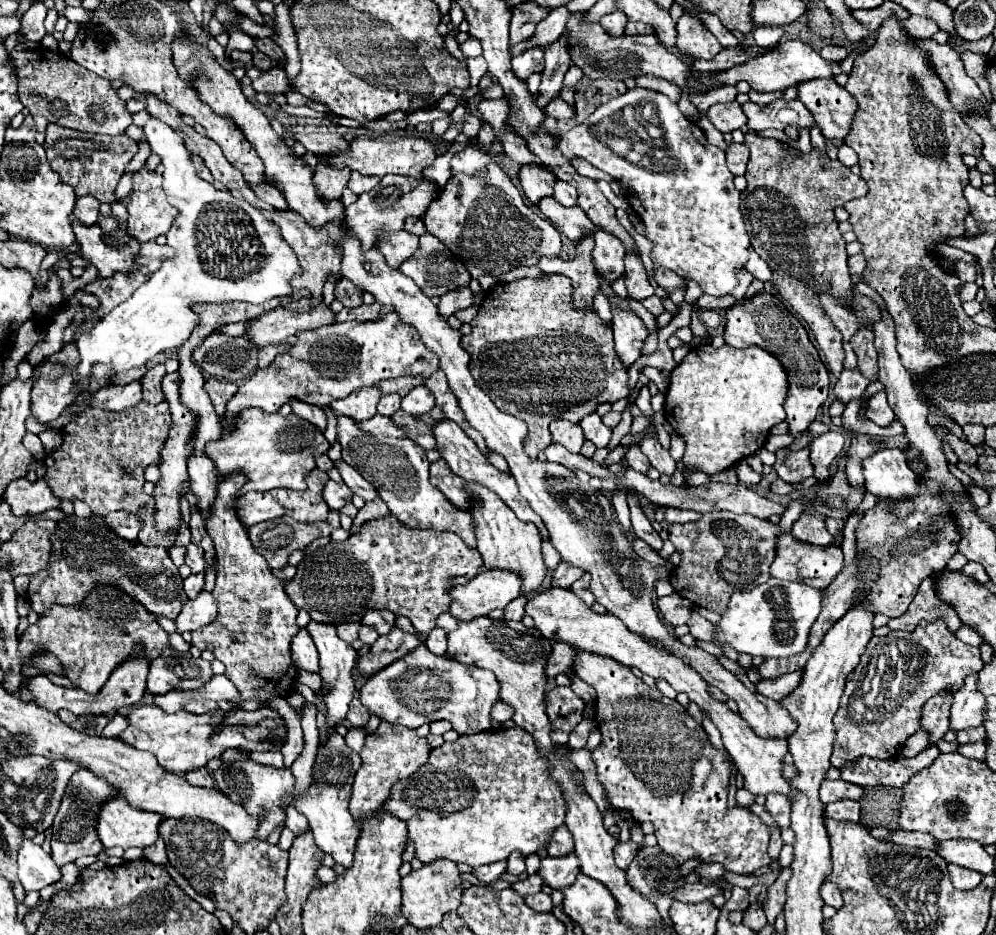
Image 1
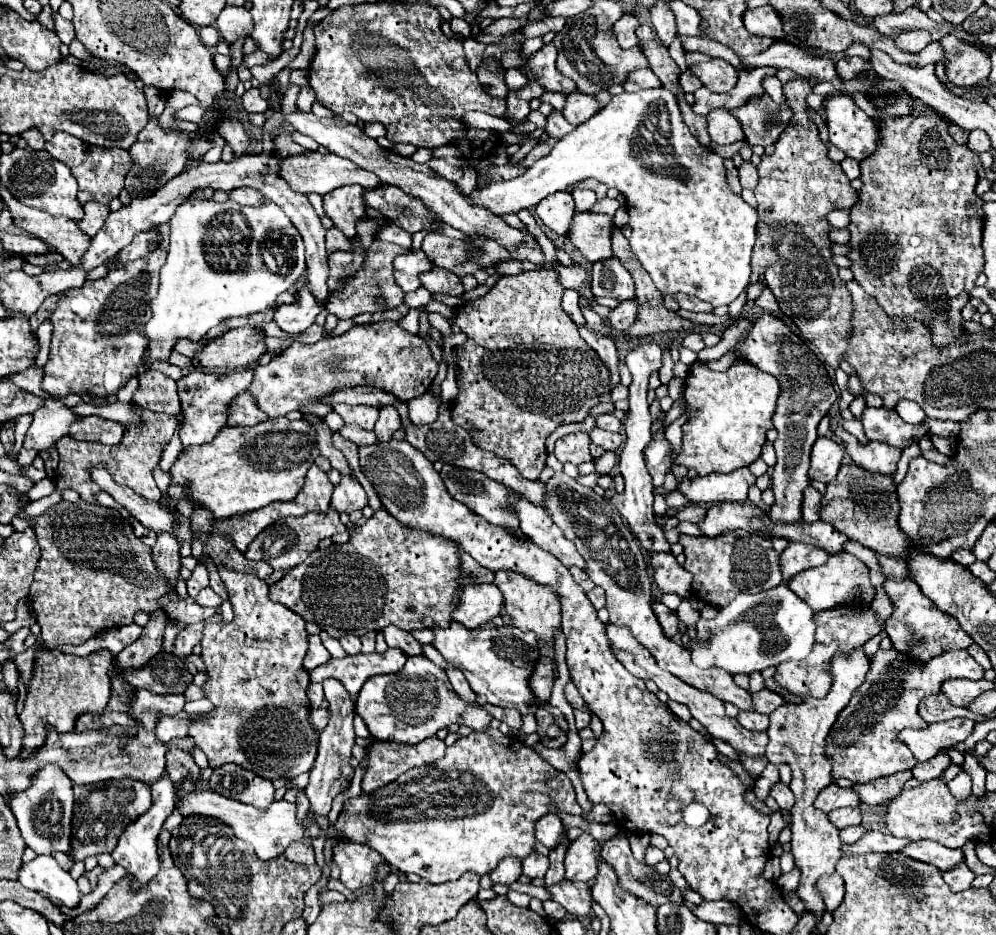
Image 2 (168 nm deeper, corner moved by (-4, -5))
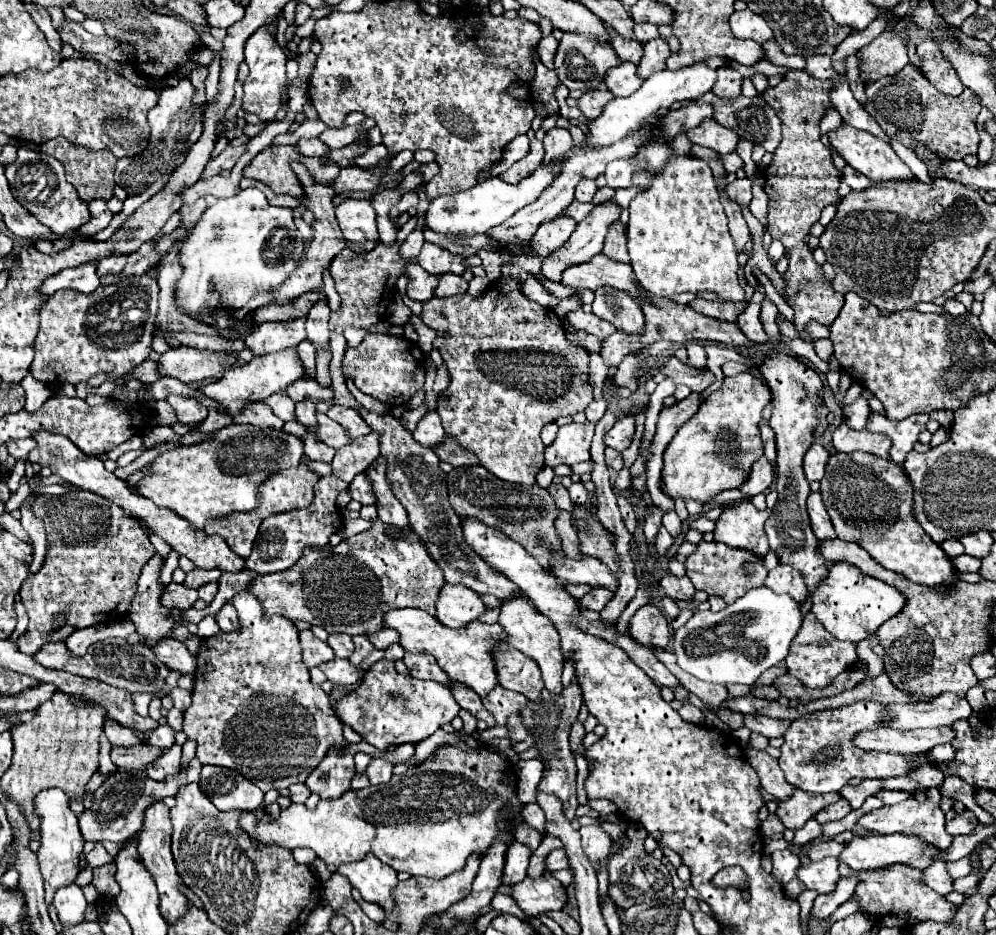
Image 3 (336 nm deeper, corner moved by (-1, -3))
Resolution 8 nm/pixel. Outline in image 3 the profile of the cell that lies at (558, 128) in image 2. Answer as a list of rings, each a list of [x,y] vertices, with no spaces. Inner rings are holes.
[[[554,127],[546,133],[546,137],[542,139],[544,141],[544,165],[556,161],[556,159],[562,159],[564,153],[572,147],[572,137],[570,137],[570,131],[568,129],[562,129],[562,127]]]

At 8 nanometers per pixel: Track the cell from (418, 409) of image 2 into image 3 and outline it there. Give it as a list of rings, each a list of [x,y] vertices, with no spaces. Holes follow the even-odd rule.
[[[436,411],[426,413],[420,419],[420,423],[414,431],[414,439],[422,447],[428,447],[428,449],[436,449],[436,445],[440,445],[440,441],[444,441],[444,429],[442,429],[442,423],[440,423],[440,417],[436,415]]]

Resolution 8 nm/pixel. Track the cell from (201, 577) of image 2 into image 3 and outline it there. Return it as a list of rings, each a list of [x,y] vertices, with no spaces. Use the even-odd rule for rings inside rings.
[[[170,583],[164,591],[164,605],[168,605],[168,609],[178,609],[178,611],[188,611],[194,601],[198,599],[198,591],[188,589],[186,585],[178,585],[178,583]]]

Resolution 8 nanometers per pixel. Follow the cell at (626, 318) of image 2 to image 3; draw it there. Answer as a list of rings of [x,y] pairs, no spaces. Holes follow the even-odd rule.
[[[576,309],[576,311],[568,313],[568,315],[566,315],[566,321],[568,321],[574,329],[586,331],[586,333],[598,337],[600,341],[604,341],[608,335],[614,333],[614,327],[612,327],[608,321],[592,315],[592,313],[584,313],[582,309]]]

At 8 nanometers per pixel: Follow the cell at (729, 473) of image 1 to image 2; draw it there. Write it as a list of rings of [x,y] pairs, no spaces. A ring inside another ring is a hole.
[[[747,467],[733,473],[713,473],[707,477],[693,477],[679,481],[677,491],[691,503],[721,503],[721,501],[745,501],[749,485],[755,483],[755,475]]]

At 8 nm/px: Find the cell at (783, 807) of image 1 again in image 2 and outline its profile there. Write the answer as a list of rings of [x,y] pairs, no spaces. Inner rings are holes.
[[[781,781],[775,783],[771,787],[771,797],[779,803],[781,811],[791,811],[791,807],[793,807],[793,793],[791,793],[791,789],[785,783],[781,783]]]

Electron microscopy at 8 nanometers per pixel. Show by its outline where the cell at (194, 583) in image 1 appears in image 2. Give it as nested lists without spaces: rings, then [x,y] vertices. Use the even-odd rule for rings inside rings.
[[[205,587],[203,591],[199,591],[199,595],[195,597],[195,601],[201,607],[219,607],[221,605],[221,597],[211,587]]]

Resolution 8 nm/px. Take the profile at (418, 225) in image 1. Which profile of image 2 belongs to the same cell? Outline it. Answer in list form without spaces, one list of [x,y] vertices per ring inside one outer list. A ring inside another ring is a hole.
[[[389,225],[387,229],[381,229],[377,239],[393,241],[393,243],[397,243],[401,247],[407,247],[407,249],[411,249],[411,243],[413,243],[413,235],[409,231],[405,231],[405,229],[401,229],[399,225]]]

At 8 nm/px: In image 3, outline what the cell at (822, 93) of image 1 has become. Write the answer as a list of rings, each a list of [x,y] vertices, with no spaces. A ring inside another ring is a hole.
[[[842,125],[836,133],[830,135],[830,143],[832,147],[840,149],[840,155],[846,159],[846,163],[850,167],[854,167],[856,171],[860,171],[862,175],[866,175],[868,179],[872,179],[874,183],[880,183],[880,181],[910,181],[910,179],[916,179],[912,175],[912,171],[908,169],[906,163],[902,163],[902,159],[894,153],[894,149],[880,141],[878,137],[866,133],[866,131],[858,131],[858,129],[852,129],[850,125]]]

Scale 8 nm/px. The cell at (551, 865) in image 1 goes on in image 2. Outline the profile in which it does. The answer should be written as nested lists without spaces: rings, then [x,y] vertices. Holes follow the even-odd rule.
[[[583,833],[569,843],[565,855],[565,879],[567,881],[589,881],[597,873],[597,857],[601,845],[589,835]]]

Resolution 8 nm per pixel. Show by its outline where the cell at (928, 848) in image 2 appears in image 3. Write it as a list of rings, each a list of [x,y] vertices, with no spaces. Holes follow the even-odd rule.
[[[892,833],[892,835],[854,837],[850,843],[844,845],[844,853],[840,853],[840,861],[844,861],[854,871],[876,869],[876,867],[886,867],[886,865],[894,865],[894,863],[904,863],[904,865],[912,865],[916,869],[926,869],[928,865],[932,865],[936,853],[940,853],[940,851],[934,845],[924,843],[920,837],[906,837],[902,833]]]

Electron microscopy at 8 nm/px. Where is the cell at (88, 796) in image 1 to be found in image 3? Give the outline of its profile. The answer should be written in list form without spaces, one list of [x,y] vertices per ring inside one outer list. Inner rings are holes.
[[[194,757],[186,767],[180,769],[180,773],[166,777],[164,781],[154,781],[144,771],[116,771],[116,773],[112,773],[94,791],[92,809],[78,815],[80,831],[82,831],[84,839],[86,841],[126,841],[126,839],[134,837],[142,827],[146,807],[158,799],[174,797],[178,793],[178,789],[188,783],[200,781],[200,769],[202,769],[202,763]]]

